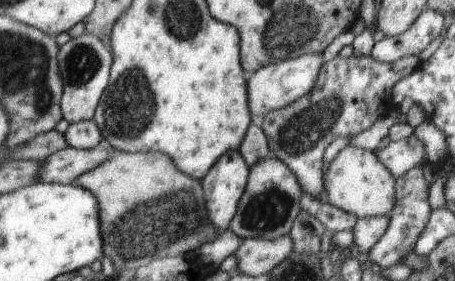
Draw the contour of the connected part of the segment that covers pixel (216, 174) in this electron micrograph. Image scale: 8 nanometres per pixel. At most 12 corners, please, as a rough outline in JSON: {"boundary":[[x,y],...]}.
{"boundary":[[239,149],[218,157],[201,180],[208,217],[229,229],[248,178]]}

